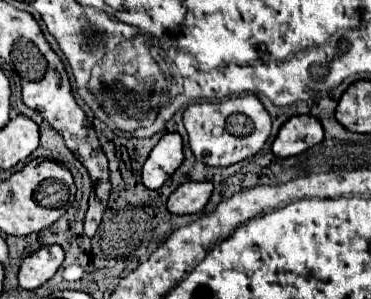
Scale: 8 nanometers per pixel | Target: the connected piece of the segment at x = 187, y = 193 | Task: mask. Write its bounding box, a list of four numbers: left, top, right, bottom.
[167,182,211,214]

